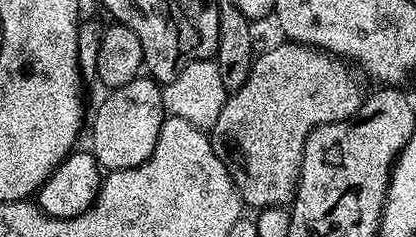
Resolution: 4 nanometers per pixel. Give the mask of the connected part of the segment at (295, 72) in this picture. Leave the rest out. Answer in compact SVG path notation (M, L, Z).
M281 41L278 47L273 47L270 51L265 51L256 56L253 60L253 68L243 81L239 90L232 92L223 105L222 112L219 113L218 120L211 128L211 138L215 153L222 157L227 157L229 176L233 178L233 183L237 187L237 192L241 195L242 204L253 206L253 209L262 207L284 207L297 194L297 185L301 182L301 154L305 152L305 142L311 132L317 127L322 127L328 123L344 123L352 120L361 110L363 102L363 90L361 83L357 80L358 72L344 59L338 59L329 54L328 51L320 51L317 47L306 47L304 43L294 43L292 41Z

